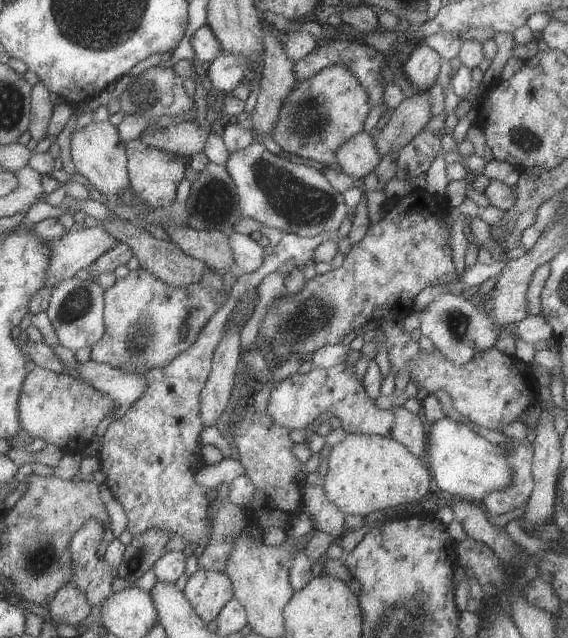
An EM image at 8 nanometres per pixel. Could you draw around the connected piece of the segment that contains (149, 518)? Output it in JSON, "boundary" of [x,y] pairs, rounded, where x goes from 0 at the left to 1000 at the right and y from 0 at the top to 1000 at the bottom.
{"boundary":[[[514,364],[502,367],[484,386],[484,393],[468,400],[454,423],[419,428],[398,476],[370,498],[327,552],[315,555],[292,577],[257,583],[261,602],[254,618],[232,632],[215,655],[192,665],[178,687],[173,718],[178,738],[187,746],[185,757],[218,793],[225,831],[234,840],[278,828],[303,837],[308,845],[320,840],[326,853],[350,854],[370,846],[375,824],[363,812],[368,799],[363,765],[345,755],[345,741],[363,729],[349,696],[357,672],[349,660],[349,644],[352,611],[366,596],[375,555],[398,514],[401,495],[423,467],[437,455],[451,453],[470,429],[486,426],[504,411],[518,417],[542,414],[565,379],[592,375],[593,365],[588,364],[567,364],[555,371],[530,371]]]}

